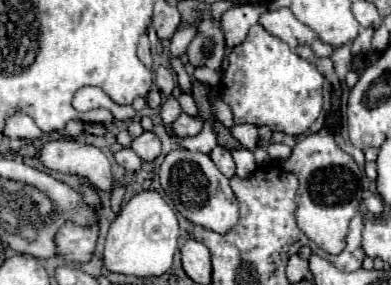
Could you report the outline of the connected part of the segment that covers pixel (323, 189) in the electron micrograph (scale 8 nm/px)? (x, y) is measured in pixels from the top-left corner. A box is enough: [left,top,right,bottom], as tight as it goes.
[280,130,362,254]

